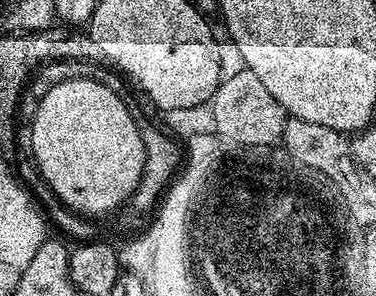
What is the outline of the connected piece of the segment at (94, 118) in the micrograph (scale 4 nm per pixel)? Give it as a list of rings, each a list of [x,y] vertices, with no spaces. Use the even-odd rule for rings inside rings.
[[[62,79],[55,85],[55,89],[51,89],[51,93],[47,93],[47,97],[36,100],[35,107],[37,112],[33,115],[33,128],[29,131],[29,143],[33,146],[33,159],[37,162],[37,167],[41,170],[41,175],[45,178],[45,183],[58,195],[60,202],[68,207],[70,211],[82,216],[89,215],[105,215],[108,211],[113,211],[116,207],[124,208],[130,202],[132,195],[135,193],[140,183],[140,178],[144,173],[144,145],[139,135],[139,129],[136,127],[134,112],[129,112],[127,104],[121,100],[122,96],[118,92],[107,89],[107,85],[103,85],[94,79]]]

